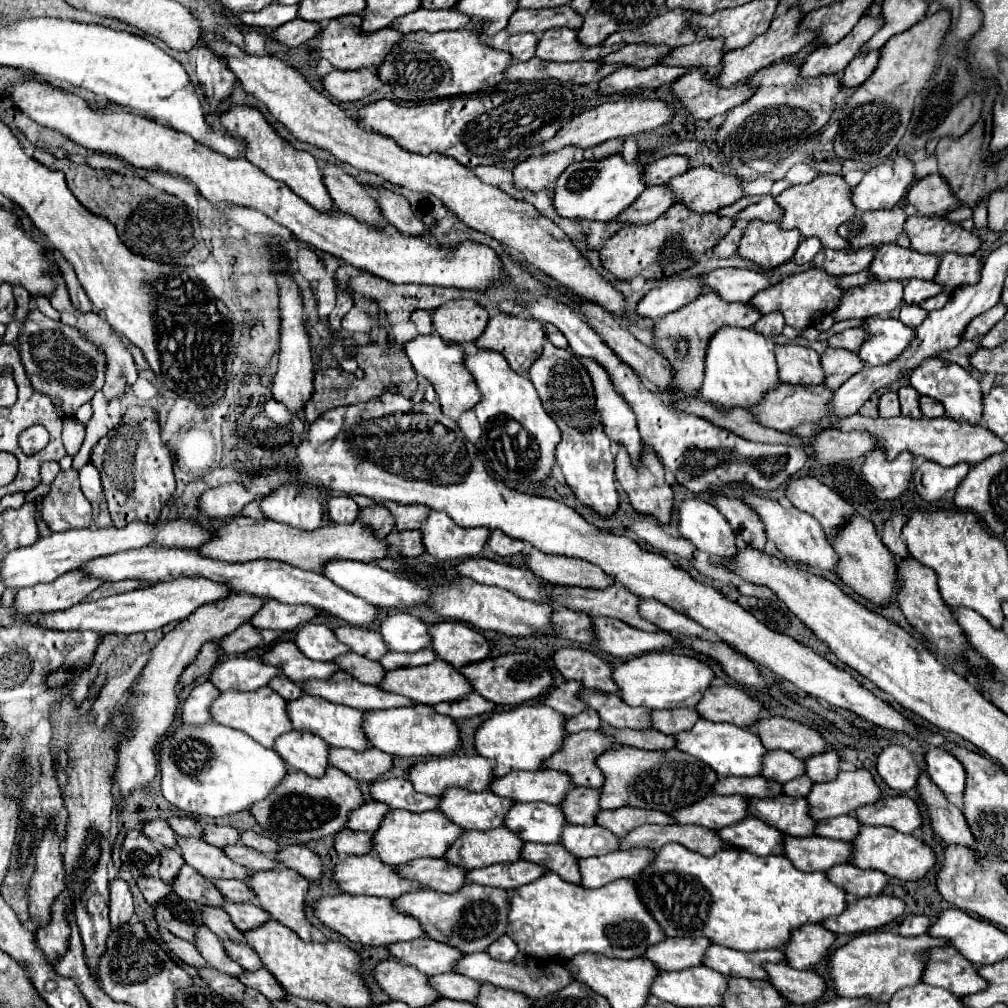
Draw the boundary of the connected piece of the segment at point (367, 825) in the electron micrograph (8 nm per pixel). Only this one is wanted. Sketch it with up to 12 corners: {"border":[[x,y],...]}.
{"border":[[368,801],[348,813],[344,827],[374,833],[384,811],[378,801]]}

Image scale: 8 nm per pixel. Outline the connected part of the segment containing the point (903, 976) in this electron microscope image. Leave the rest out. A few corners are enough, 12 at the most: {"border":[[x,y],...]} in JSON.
{"border":[[862,933],[828,959],[838,997],[888,1003],[948,941]]}

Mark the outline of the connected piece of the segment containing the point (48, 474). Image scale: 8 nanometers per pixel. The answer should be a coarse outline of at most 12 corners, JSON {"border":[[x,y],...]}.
{"border":[[54,461],[42,465],[42,483],[52,483],[60,471]]}

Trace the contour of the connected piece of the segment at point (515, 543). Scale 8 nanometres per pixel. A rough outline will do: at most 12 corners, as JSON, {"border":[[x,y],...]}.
{"border":[[492,531],[488,547],[506,555],[524,553],[524,541]]}

